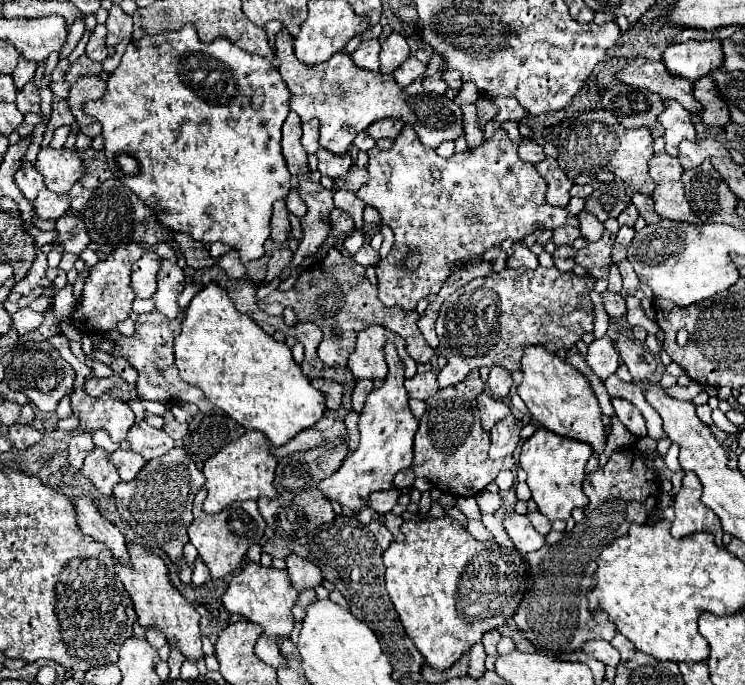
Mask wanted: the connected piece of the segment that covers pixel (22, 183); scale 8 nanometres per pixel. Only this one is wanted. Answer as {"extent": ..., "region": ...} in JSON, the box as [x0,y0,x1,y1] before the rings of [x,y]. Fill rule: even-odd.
{"extent":[14,160,46,202],"region":[[[28,160],[22,162],[20,170],[18,170],[16,176],[14,176],[14,182],[18,184],[18,188],[22,190],[22,194],[24,194],[26,200],[30,200],[30,202],[34,202],[36,196],[38,196],[38,192],[40,192],[42,188],[46,188],[46,184],[44,184],[44,180],[42,180],[42,174],[38,174],[38,170],[36,170]]]}

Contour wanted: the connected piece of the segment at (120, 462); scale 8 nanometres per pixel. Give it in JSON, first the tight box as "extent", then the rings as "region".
{"extent":[108,450,146,482],"region":[[[116,450],[108,456],[108,460],[116,466],[116,470],[120,472],[120,478],[124,482],[134,480],[136,474],[142,470],[142,466],[146,462],[142,456],[138,456],[136,452],[130,452],[130,450],[128,452],[126,450]]]}

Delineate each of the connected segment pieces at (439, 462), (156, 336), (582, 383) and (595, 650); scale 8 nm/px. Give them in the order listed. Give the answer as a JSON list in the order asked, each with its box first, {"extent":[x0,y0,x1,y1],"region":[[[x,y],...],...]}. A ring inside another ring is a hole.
[{"extent":[394,370,514,496],"region":[[[472,370],[466,380],[446,390],[438,390],[426,400],[426,412],[420,420],[420,428],[414,438],[414,462],[410,470],[398,472],[394,486],[404,490],[414,484],[416,476],[422,476],[434,484],[440,492],[454,496],[476,496],[490,482],[496,480],[500,470],[510,470],[514,464],[512,456],[502,460],[490,460],[490,436],[480,426],[480,416],[476,408],[476,398],[484,392],[484,382],[480,380],[478,370]]]},{"extent":[110,310,214,412],"region":[[[158,310],[140,314],[138,320],[134,322],[134,336],[120,336],[118,340],[114,340],[112,352],[110,356],[114,358],[122,358],[122,350],[124,350],[124,360],[138,372],[138,382],[136,388],[142,396],[142,400],[156,400],[156,402],[164,402],[164,404],[176,404],[176,402],[190,402],[196,404],[200,408],[200,412],[210,412],[214,406],[210,404],[210,400],[206,400],[206,396],[202,394],[200,388],[186,384],[180,374],[178,368],[174,364],[174,338],[180,332],[180,324],[184,320],[184,310],[178,312],[178,316],[174,320],[162,316]]]},{"extent":[518,346,606,456],"region":[[[528,346],[522,356],[524,380],[518,386],[518,396],[524,400],[530,414],[548,430],[558,436],[586,442],[600,456],[606,446],[606,430],[602,424],[602,412],[598,400],[588,384],[588,380],[576,372],[576,368],[556,354],[548,352],[544,346]]]},{"extent":[580,640,620,666],"region":[[[588,640],[586,644],[582,644],[580,648],[582,652],[586,652],[588,656],[604,662],[604,664],[610,664],[610,666],[616,666],[620,662],[620,654],[616,648],[612,648],[606,640]]]}]

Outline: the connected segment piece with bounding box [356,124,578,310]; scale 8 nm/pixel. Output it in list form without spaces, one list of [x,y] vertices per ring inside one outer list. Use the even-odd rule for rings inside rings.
[[[406,124],[390,150],[376,146],[368,156],[370,180],[356,196],[376,208],[382,222],[394,232],[390,256],[376,264],[380,302],[384,306],[414,310],[416,302],[440,292],[456,262],[478,258],[506,238],[522,240],[538,228],[578,226],[578,218],[566,208],[554,208],[546,202],[544,178],[534,164],[518,158],[518,144],[502,128],[496,128],[494,136],[478,148],[444,160],[434,148],[422,146],[414,128]],[[408,250],[420,252],[420,264],[414,272],[400,268]]]

